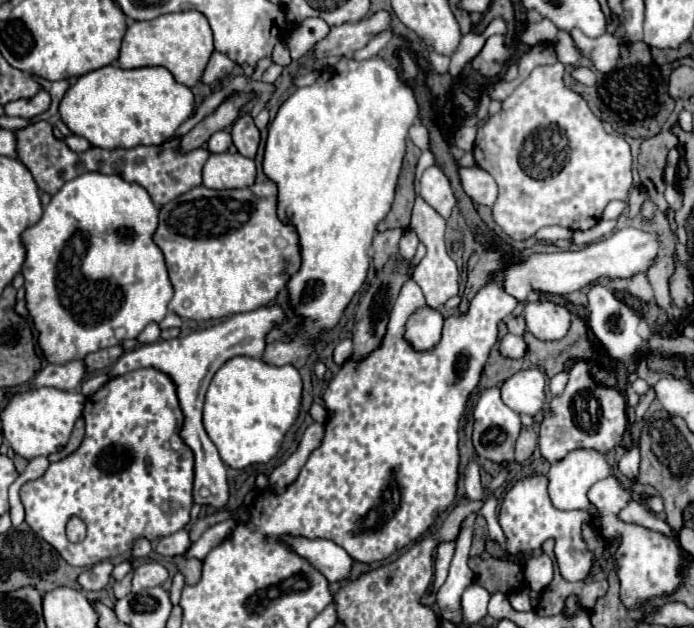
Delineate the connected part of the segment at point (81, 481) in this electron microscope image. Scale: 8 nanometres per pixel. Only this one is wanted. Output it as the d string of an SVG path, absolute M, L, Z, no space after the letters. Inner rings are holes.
M153 367L135 369L109 379L97 393L103 397L95 401L93 393L85 401L85 439L79 449L51 463L43 477L27 481L19 491L25 507L25 523L53 545L67 563L77 567L93 567L101 561L127 555L139 539L153 541L183 529L191 519L189 513L193 507L193 455L179 437L183 413L173 381ZM71 515L81 517L87 525L87 537L79 543L71 543L65 535L65 525Z

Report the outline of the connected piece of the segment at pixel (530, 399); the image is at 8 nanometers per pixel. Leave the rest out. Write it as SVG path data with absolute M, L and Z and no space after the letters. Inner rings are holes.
M537 367L517 371L501 385L501 399L515 413L535 415L545 407L545 377Z

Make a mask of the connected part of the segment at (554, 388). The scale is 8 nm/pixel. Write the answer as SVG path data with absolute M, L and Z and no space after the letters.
M565 371L557 373L555 377L551 377L549 379L549 391L551 391L551 395L559 395L565 389L565 385L567 385L567 373Z

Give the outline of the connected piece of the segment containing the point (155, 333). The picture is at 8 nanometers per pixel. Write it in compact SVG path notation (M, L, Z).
M151 323L151 325L147 325L145 329L143 329L143 333L137 337L137 341L139 343L155 343L159 339L159 325L157 323Z

